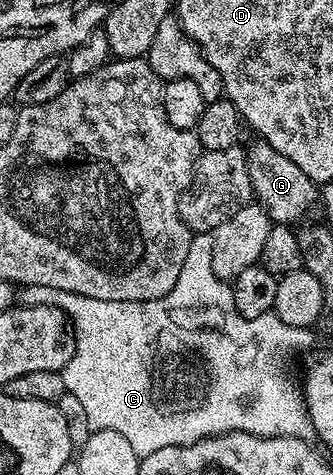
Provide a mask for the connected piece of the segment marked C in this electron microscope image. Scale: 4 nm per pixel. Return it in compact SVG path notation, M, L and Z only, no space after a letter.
M194 234L191 247L187 249L187 257L183 260L183 269L179 269L179 279L175 281L175 285L169 293L151 301L99 301L95 297L83 297L79 293L69 293L63 289L51 289L50 287L25 287L22 295L20 292L19 299L22 304L45 303L49 307L57 307L64 315L68 315L75 337L75 353L71 357L71 361L67 361L67 365L60 372L65 390L83 404L90 432L123 433L123 437L127 437L131 449L135 449L135 453L139 457L155 453L155 449L181 447L184 443L193 443L196 439L224 434L230 430L246 431L252 435L266 435L267 437L294 435L296 439L303 440L308 440L313 435L313 426L302 396L298 392L296 395L285 384L284 377L277 375L275 368L269 367L269 355L275 354L277 350L285 351L288 347L295 346L303 335L302 328L283 325L283 321L279 321L279 317L272 313L260 315L254 319L244 319L235 309L232 286L226 280L215 277L215 271L211 269L212 248L212 234Z

